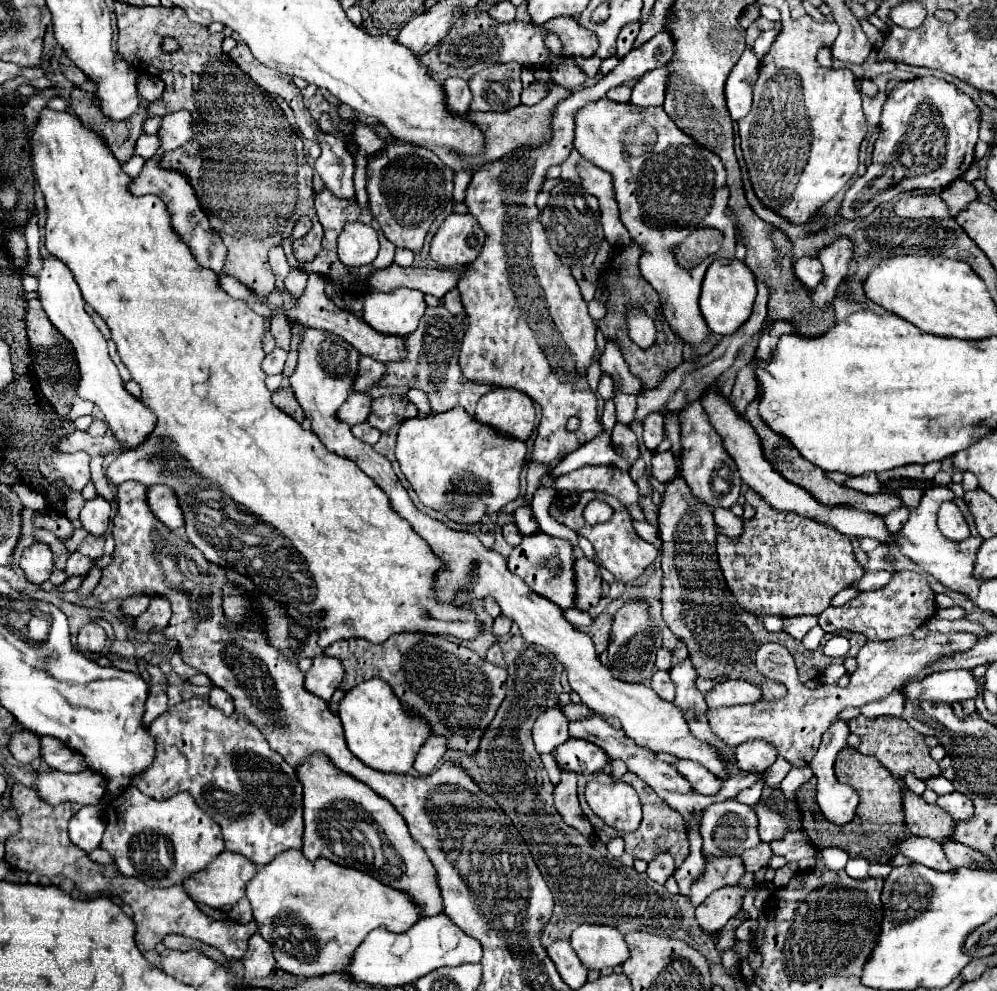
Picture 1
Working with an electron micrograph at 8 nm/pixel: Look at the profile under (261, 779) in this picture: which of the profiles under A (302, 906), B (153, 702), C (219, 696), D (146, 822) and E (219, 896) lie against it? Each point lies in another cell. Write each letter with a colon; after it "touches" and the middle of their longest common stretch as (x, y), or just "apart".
A: touches (279, 854)
B: touches (157, 717)
C: touches (219, 709)
D: touches (195, 803)
E: touches (242, 855)

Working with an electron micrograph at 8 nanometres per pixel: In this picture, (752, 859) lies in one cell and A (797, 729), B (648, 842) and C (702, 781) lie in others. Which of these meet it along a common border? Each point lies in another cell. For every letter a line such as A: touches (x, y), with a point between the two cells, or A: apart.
A: apart
B: apart
C: apart

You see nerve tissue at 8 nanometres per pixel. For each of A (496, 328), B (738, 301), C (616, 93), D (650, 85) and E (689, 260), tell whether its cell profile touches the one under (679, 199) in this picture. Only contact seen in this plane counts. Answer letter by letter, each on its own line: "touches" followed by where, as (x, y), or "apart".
A: touches (575, 116)
B: touches (701, 288)
C: touches (615, 100)
D: touches (644, 106)
E: touches (705, 258)

